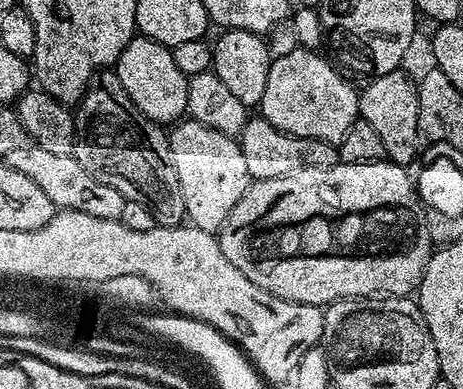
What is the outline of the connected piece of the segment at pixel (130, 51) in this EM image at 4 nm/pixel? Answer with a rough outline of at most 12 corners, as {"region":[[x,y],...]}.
{"region":[[136,35],[113,66],[160,127],[187,113],[188,78],[168,46]]}

